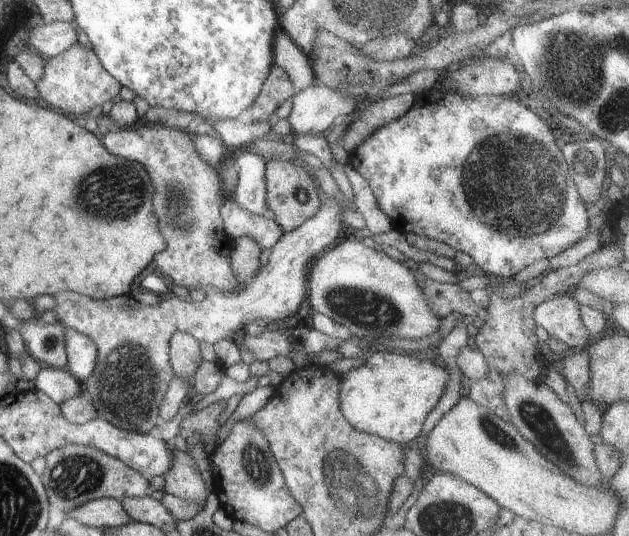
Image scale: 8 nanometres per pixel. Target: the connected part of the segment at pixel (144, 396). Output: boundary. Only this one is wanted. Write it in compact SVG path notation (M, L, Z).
M324 196L324 200L326 204L322 206L318 204L317 213L311 219L297 223L293 231L284 233L278 239L271 248L268 264L260 268L247 287L239 290L224 292L214 287L207 287L206 298L201 302L187 300L170 292L164 296L164 301L159 306L139 303L129 295L96 300L91 296L72 291L56 294L53 311L57 315L58 322L88 335L97 346L96 366L83 386L88 399L98 413L98 418L107 420L115 427L128 432L150 434L150 430L158 424L160 405L175 376L169 361L169 342L176 331L188 333L199 341L216 344L220 340L234 340L237 333L245 331L244 326L247 322L255 321L267 325L293 316L300 308L300 302L306 291L308 264L326 252L334 244L334 240L346 231L342 222L342 212L347 208L335 199Z

